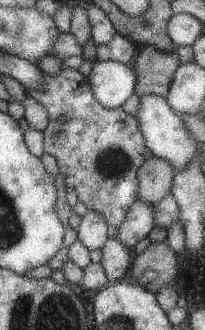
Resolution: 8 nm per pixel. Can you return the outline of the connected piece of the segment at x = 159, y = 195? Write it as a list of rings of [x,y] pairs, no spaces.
[[[157,156],[149,159],[139,174],[141,200],[157,206],[165,196],[172,193],[177,171],[171,160]]]

